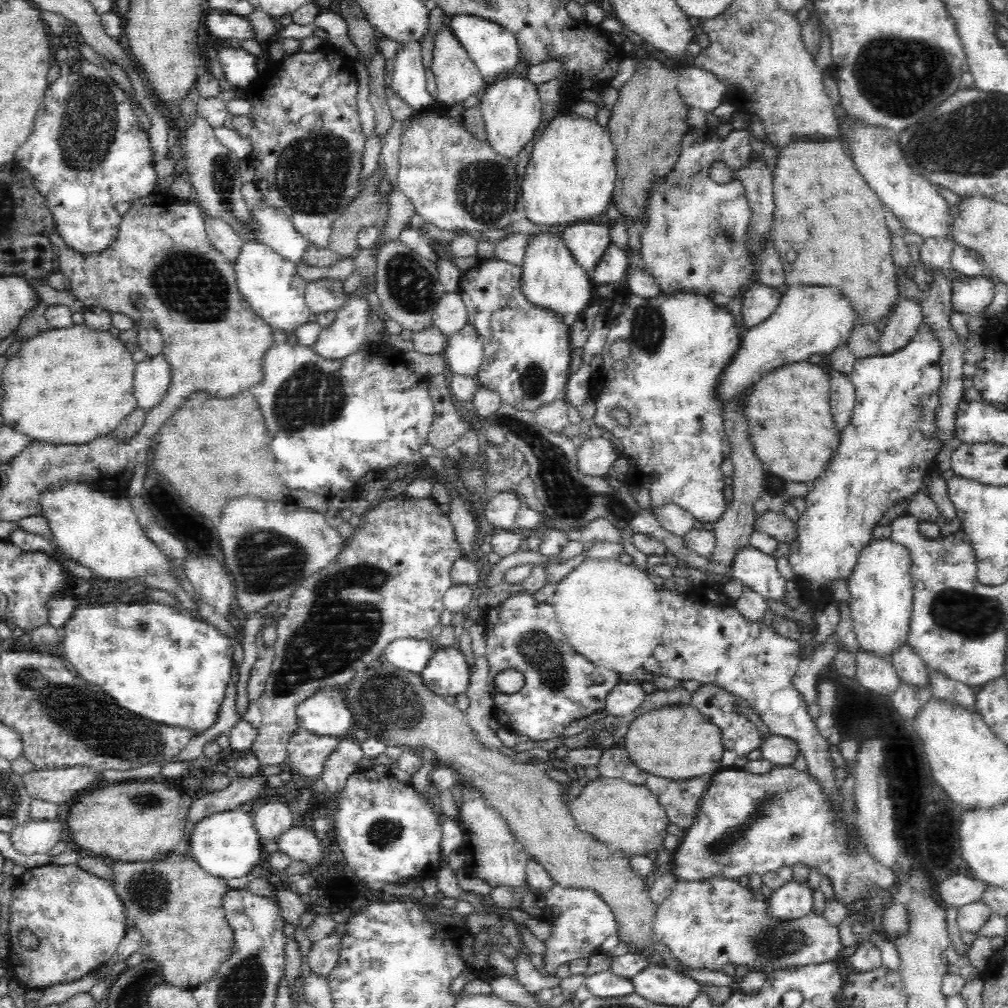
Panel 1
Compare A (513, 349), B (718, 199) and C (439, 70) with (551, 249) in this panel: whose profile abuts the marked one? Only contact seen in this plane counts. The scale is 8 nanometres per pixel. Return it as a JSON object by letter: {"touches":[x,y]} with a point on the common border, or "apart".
{"A":{"touches":[537,306]},"B":"apart","C":"apart"}

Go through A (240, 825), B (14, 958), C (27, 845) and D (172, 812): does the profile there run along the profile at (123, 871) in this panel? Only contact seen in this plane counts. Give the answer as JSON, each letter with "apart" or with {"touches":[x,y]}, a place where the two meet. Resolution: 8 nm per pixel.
{"A":{"touches":[207,871]},"B":{"touches":[119,897]},"C":"apart","D":{"touches":[144,861]}}

